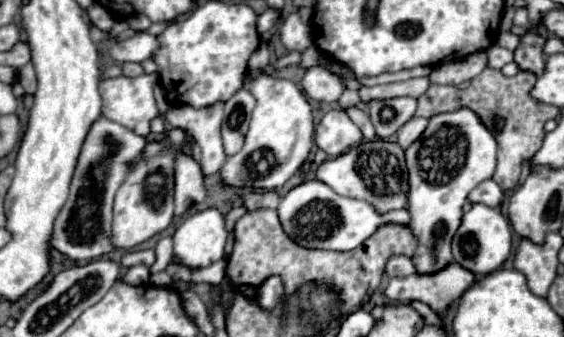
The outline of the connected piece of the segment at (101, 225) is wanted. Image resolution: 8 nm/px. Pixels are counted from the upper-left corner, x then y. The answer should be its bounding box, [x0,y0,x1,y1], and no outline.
[48,115,152,263]

